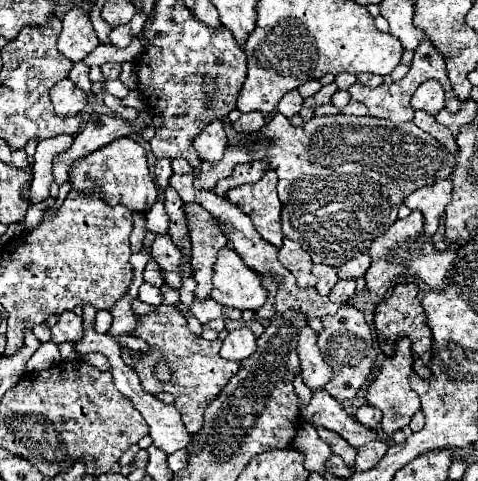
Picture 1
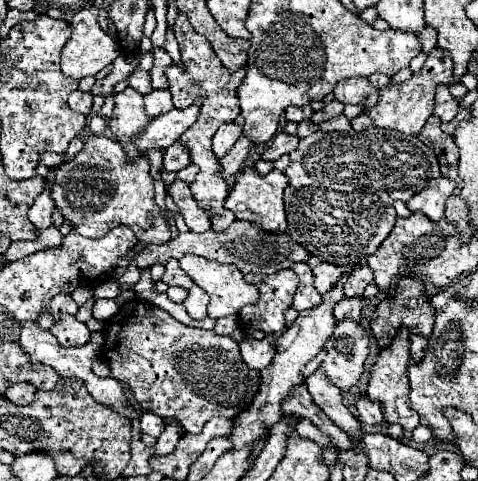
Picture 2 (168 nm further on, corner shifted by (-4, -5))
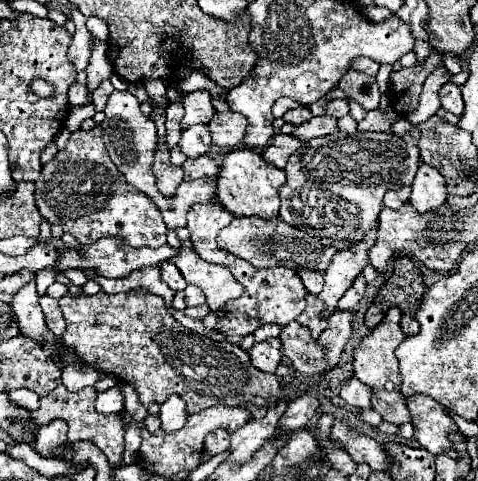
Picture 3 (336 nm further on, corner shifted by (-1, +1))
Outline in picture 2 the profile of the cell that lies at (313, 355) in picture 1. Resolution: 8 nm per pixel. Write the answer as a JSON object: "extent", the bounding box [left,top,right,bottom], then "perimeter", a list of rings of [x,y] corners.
{"extent":[306,368,360,438],"perimeter":[[[318,368],[314,370],[308,378],[306,378],[306,386],[308,392],[312,394],[314,402],[326,412],[326,416],[338,424],[342,430],[348,432],[350,438],[356,438],[356,434],[360,434],[360,422],[348,412],[348,408],[342,404],[342,396],[340,396],[340,388],[336,388],[336,384],[332,384],[324,370]]]}

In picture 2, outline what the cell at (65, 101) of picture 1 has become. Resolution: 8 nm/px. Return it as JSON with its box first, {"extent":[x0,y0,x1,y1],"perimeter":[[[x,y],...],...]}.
{"extent":[68,90,92,116],"perimeter":[[[76,90],[68,96],[68,106],[74,110],[74,112],[80,112],[84,116],[90,116],[92,114],[92,94],[90,92],[82,92],[82,90]]]}

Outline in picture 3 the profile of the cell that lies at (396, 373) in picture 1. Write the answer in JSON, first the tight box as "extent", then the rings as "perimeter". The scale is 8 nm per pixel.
{"extent":[353,306,411,424],"perimeter":[[[391,306],[385,314],[385,318],[355,346],[355,354],[353,354],[353,370],[355,376],[373,388],[373,398],[371,398],[371,406],[377,414],[381,414],[383,420],[393,422],[393,424],[403,424],[403,422],[411,422],[409,420],[409,410],[405,408],[405,398],[399,392],[399,382],[401,382],[401,374],[399,374],[399,362],[395,358],[395,350],[397,346],[407,338],[401,330],[401,310],[397,306]]]}

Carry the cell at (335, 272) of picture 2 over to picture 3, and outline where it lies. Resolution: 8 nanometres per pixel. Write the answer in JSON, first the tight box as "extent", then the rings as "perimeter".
{"extent":[297,270,323,294],"perimeter":[[[301,270],[301,272],[297,272],[299,274],[299,278],[301,278],[301,282],[303,282],[303,286],[305,286],[305,290],[309,292],[309,294],[319,294],[321,292],[321,288],[323,288],[323,274],[321,272],[309,272],[309,270]]]}

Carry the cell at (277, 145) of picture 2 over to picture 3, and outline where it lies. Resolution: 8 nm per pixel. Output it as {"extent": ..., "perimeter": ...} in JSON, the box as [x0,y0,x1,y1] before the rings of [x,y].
{"extent":[295,116,339,140],"perimeter":[[[317,116],[317,118],[311,118],[309,122],[301,124],[295,128],[295,136],[299,140],[311,140],[311,138],[317,138],[317,136],[327,136],[327,134],[335,134],[339,128],[337,128],[337,118],[333,116]]]}

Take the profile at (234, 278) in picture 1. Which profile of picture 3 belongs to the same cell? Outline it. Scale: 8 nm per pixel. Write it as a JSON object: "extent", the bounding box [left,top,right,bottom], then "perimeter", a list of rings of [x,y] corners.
{"extent":[169,227,243,312],"perimeter":[[[187,227],[177,229],[176,234],[181,241],[181,250],[169,262],[171,264],[175,262],[175,266],[179,268],[179,272],[183,274],[183,278],[189,284],[193,284],[205,292],[207,306],[213,312],[217,308],[221,308],[221,304],[241,296],[243,288],[237,286],[237,280],[233,278],[229,268],[209,264],[197,256],[197,252],[191,246],[190,233]]]}

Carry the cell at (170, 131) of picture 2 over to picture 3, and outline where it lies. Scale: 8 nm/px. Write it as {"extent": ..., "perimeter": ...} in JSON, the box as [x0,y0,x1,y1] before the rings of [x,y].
{"extent":[181,90,215,128],"perimeter":[[[197,90],[191,94],[183,96],[183,108],[185,108],[185,118],[181,122],[183,128],[189,128],[193,124],[209,124],[209,120],[215,114],[215,108],[211,104],[211,94],[207,90]]]}

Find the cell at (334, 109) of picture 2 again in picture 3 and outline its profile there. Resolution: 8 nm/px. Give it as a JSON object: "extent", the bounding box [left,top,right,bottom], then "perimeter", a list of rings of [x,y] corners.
{"extent":[327,100,349,118],"perimeter":[[[331,100],[329,106],[327,106],[327,114],[329,114],[329,116],[335,116],[335,118],[341,118],[341,116],[349,114],[347,100]]]}

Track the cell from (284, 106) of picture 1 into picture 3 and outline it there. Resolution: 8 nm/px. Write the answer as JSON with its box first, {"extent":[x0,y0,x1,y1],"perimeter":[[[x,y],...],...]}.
{"extent":[283,106,311,126],"perimeter":[[[305,106],[305,108],[289,110],[289,112],[285,112],[285,114],[283,114],[283,120],[285,120],[285,122],[289,122],[289,124],[293,124],[293,126],[305,124],[305,122],[309,122],[309,118],[311,118],[311,110],[309,110],[307,106]]]}

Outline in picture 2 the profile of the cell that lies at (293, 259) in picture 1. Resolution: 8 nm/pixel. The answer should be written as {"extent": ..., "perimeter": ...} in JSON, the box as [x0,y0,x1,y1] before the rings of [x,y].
{"extent":[292,262,322,312],"perimeter":[[[294,262],[292,264],[292,270],[298,274],[300,278],[300,284],[298,284],[298,290],[296,290],[296,296],[294,296],[294,302],[292,306],[302,312],[302,310],[308,310],[308,308],[314,308],[322,302],[322,296],[316,292],[314,288],[314,272],[310,268],[310,264],[304,264],[304,262]]]}

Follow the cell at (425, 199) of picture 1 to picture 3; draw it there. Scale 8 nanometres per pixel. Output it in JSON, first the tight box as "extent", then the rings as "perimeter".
{"extent":[409,162,447,212],"perimeter":[[[421,162],[411,188],[413,188],[413,192],[411,192],[409,202],[413,204],[413,208],[417,208],[417,212],[427,212],[431,208],[437,208],[447,198],[445,178],[441,176],[441,172],[437,168],[433,168],[425,162]]]}

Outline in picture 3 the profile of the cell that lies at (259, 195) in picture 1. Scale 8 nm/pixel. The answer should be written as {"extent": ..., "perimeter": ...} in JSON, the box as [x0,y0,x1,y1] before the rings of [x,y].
{"extent":[217,150,287,218],"perimeter":[[[233,150],[225,154],[223,166],[219,172],[217,198],[233,216],[259,216],[259,218],[277,218],[279,212],[279,186],[285,184],[287,176],[277,166],[263,160],[259,150]]]}

